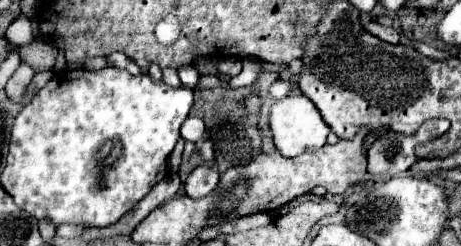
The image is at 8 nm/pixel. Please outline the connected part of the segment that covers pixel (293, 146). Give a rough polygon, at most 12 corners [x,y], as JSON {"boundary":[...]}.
{"boundary":[[305,95],[271,109],[275,147],[297,157],[325,145],[331,127]]}

